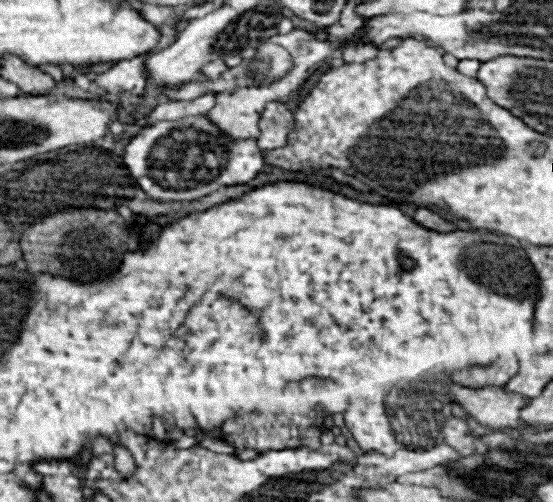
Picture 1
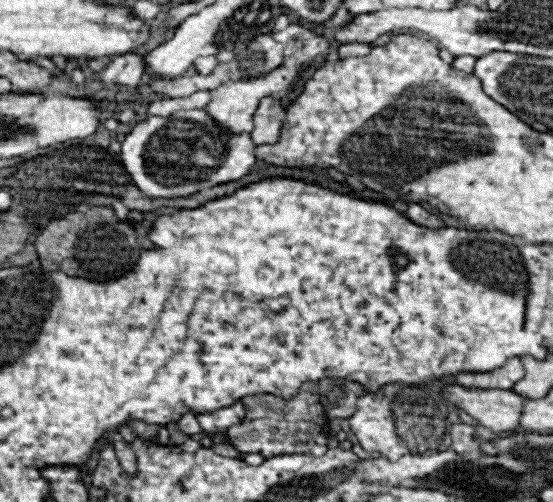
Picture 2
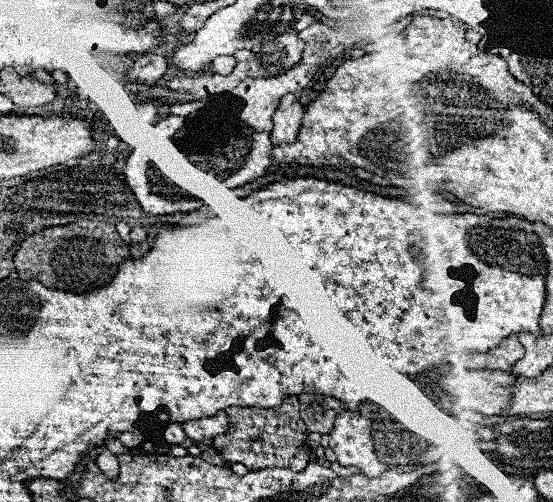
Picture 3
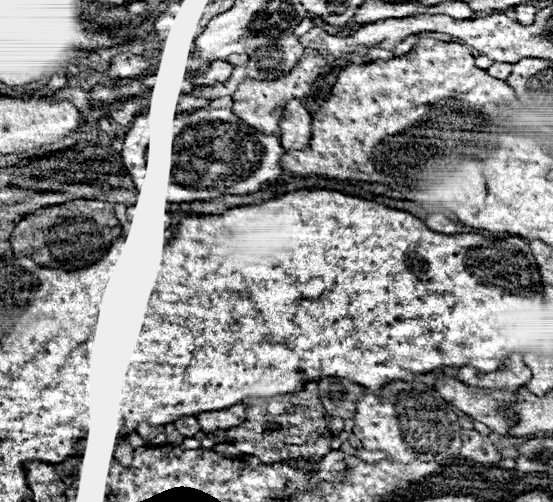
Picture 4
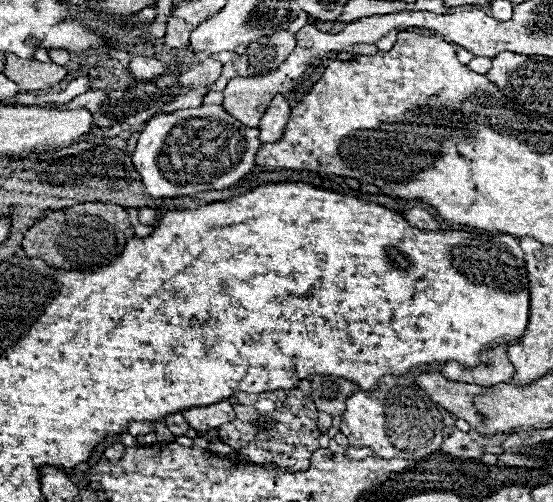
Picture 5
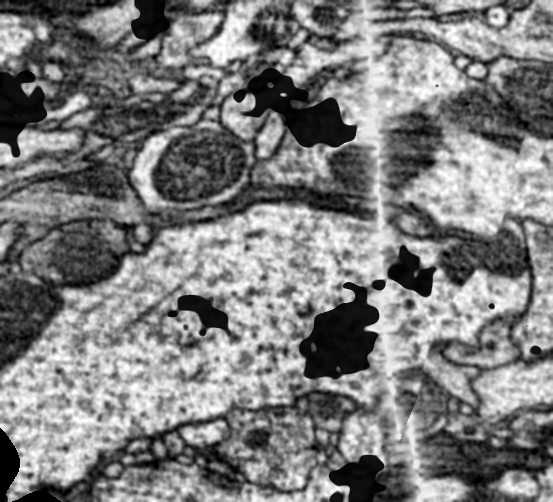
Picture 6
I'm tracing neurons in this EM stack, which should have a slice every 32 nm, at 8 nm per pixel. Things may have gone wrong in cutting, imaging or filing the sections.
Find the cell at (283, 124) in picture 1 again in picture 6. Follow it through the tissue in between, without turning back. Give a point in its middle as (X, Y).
(268, 139)

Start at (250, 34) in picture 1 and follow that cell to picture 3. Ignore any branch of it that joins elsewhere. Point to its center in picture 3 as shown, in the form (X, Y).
(261, 12)

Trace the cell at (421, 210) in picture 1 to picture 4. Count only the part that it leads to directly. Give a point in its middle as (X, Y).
(436, 221)

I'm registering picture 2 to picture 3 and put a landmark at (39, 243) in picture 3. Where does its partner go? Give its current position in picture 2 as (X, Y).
(60, 228)

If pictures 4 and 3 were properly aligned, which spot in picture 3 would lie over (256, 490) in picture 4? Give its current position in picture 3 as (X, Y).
(244, 500)

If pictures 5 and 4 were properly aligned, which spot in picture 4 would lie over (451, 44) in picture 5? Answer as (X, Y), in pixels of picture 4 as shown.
(472, 49)

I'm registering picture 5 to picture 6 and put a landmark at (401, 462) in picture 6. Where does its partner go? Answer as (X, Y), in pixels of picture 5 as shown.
(394, 468)

